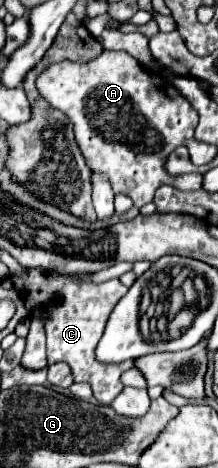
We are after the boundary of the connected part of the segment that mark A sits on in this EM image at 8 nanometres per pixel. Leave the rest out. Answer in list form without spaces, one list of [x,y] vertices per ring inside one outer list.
[[[104,51],[96,59],[88,63],[76,61],[60,61],[44,69],[36,79],[36,89],[44,101],[48,101],[54,109],[60,109],[68,115],[74,125],[74,139],[80,147],[80,153],[86,159],[86,165],[94,173],[102,173],[108,177],[116,195],[124,193],[134,201],[134,207],[142,207],[152,201],[154,191],[160,185],[172,185],[182,191],[194,191],[202,187],[200,173],[184,173],[184,175],[170,175],[166,171],[168,155],[184,145],[198,125],[196,109],[178,93],[178,89],[160,73],[146,71],[140,61],[136,61],[126,51]]]

